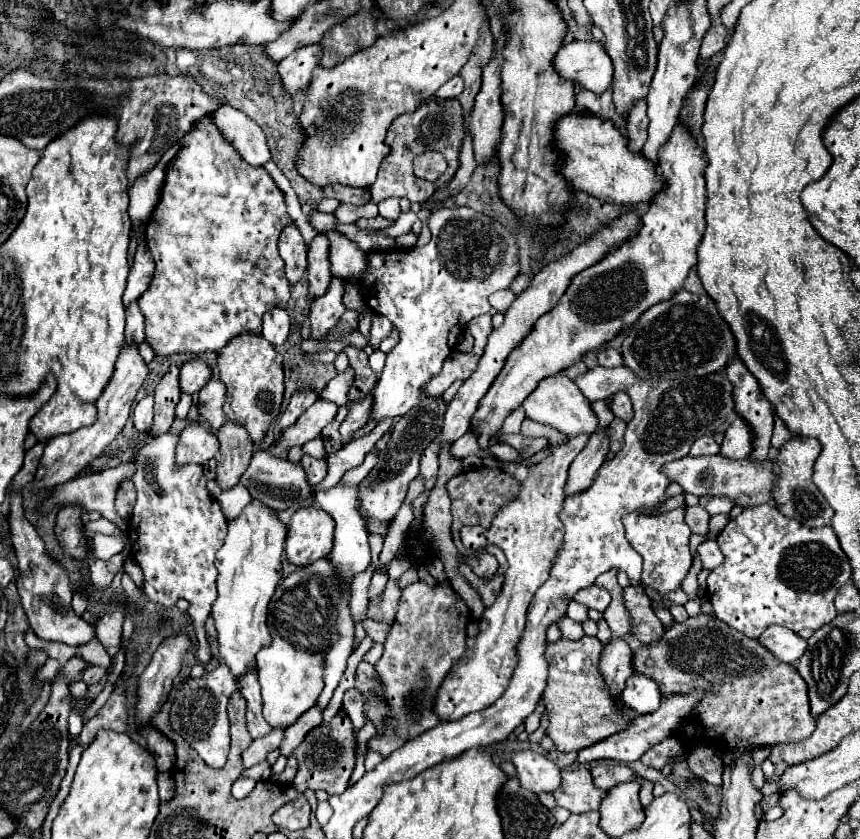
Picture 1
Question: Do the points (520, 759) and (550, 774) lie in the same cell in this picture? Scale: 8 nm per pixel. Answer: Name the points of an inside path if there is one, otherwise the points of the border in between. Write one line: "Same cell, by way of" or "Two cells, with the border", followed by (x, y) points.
Same cell, by way of (536, 773)

